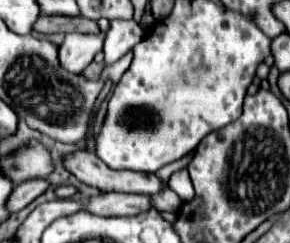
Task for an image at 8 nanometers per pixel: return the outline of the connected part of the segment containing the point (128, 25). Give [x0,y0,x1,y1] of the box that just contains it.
[103,19,145,65]

